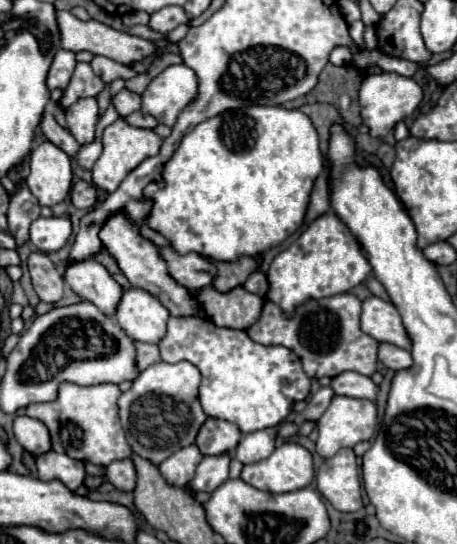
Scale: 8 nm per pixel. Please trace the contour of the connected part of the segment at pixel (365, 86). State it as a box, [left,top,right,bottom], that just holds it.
[360,72,424,138]

